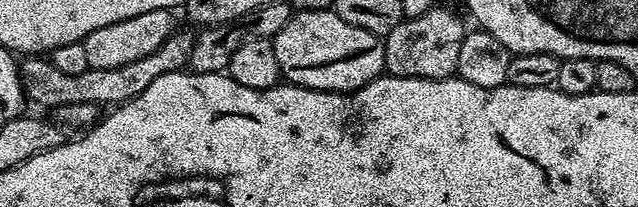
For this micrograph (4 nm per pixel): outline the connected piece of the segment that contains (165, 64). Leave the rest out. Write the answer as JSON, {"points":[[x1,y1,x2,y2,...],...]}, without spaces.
{"points":[[173,31,158,47,158,51,150,51,146,59,134,59,134,63,126,63,122,67,106,67,105,69,87,69,82,75,74,75,54,67,54,63,44,55,28,55,19,62,20,83,24,87,24,96,29,102,37,101,40,105,52,105,59,107,64,105,80,104,88,102,100,107,123,105,125,101,132,101,154,79,158,79,167,73,175,73,185,68,192,52,194,37,188,33]]}

